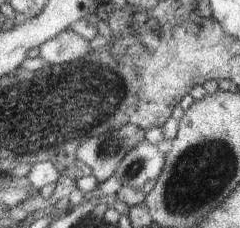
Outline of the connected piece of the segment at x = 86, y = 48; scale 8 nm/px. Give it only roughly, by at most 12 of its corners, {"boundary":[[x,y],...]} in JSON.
{"boundary":[[69,29],[40,45],[50,64],[81,59],[94,41]]}

